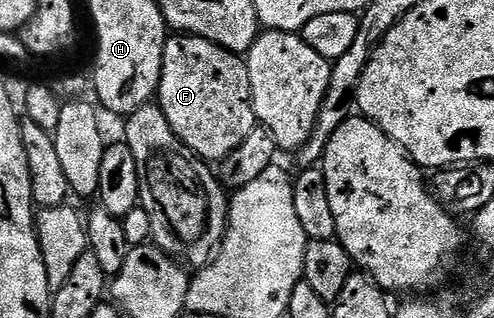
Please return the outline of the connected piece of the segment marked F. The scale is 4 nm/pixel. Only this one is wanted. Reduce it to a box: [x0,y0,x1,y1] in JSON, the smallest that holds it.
[158,35,258,163]

